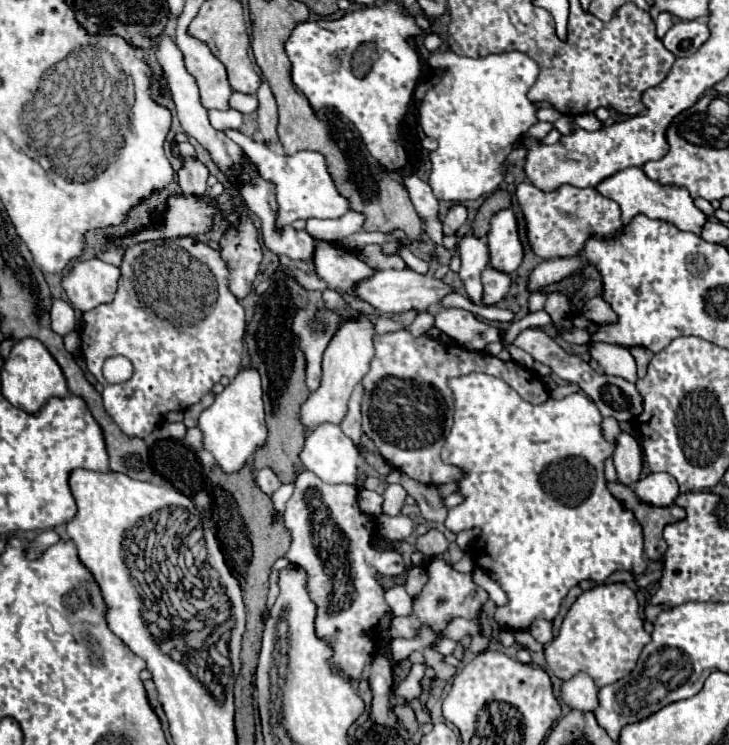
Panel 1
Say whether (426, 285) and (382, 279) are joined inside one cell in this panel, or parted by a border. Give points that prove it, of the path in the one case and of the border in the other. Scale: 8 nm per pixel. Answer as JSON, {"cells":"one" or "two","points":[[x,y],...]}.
{"cells":"one","points":[[404,280]]}

